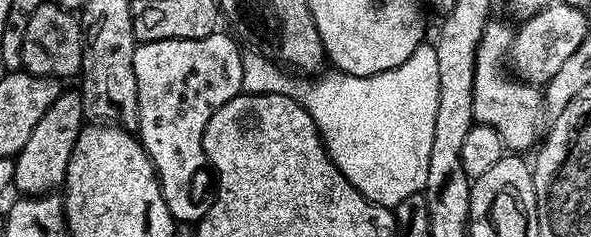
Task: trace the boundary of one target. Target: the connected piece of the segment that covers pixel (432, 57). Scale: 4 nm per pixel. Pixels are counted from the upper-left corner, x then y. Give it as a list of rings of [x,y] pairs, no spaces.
[[[434,44],[419,45],[417,51],[413,51],[413,55],[405,59],[405,63],[377,75],[354,77],[348,73],[330,72],[324,72],[314,79],[300,79],[284,71],[268,57],[247,51],[243,53],[242,92],[280,93],[302,103],[319,128],[319,136],[323,139],[327,154],[333,159],[341,175],[345,175],[345,179],[349,179],[349,183],[353,183],[353,187],[361,191],[365,199],[378,205],[394,207],[401,203],[401,199],[409,199],[409,195],[423,193],[429,179],[429,151],[433,151],[433,123],[437,119],[439,98],[437,51]]]

